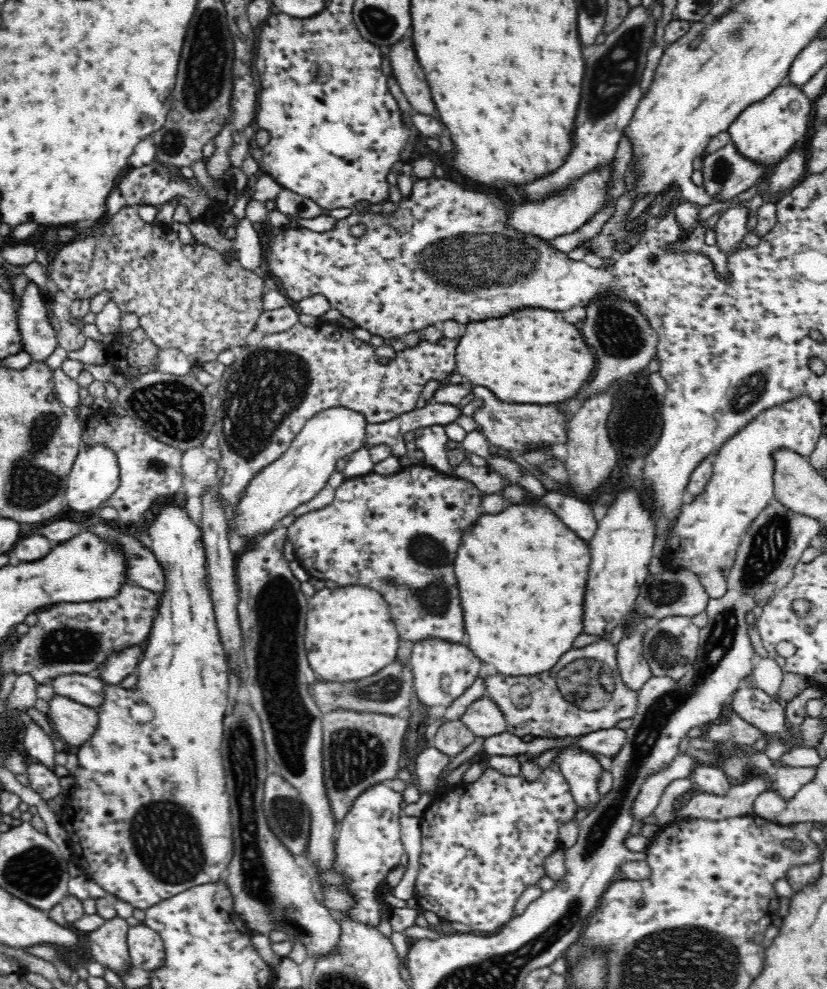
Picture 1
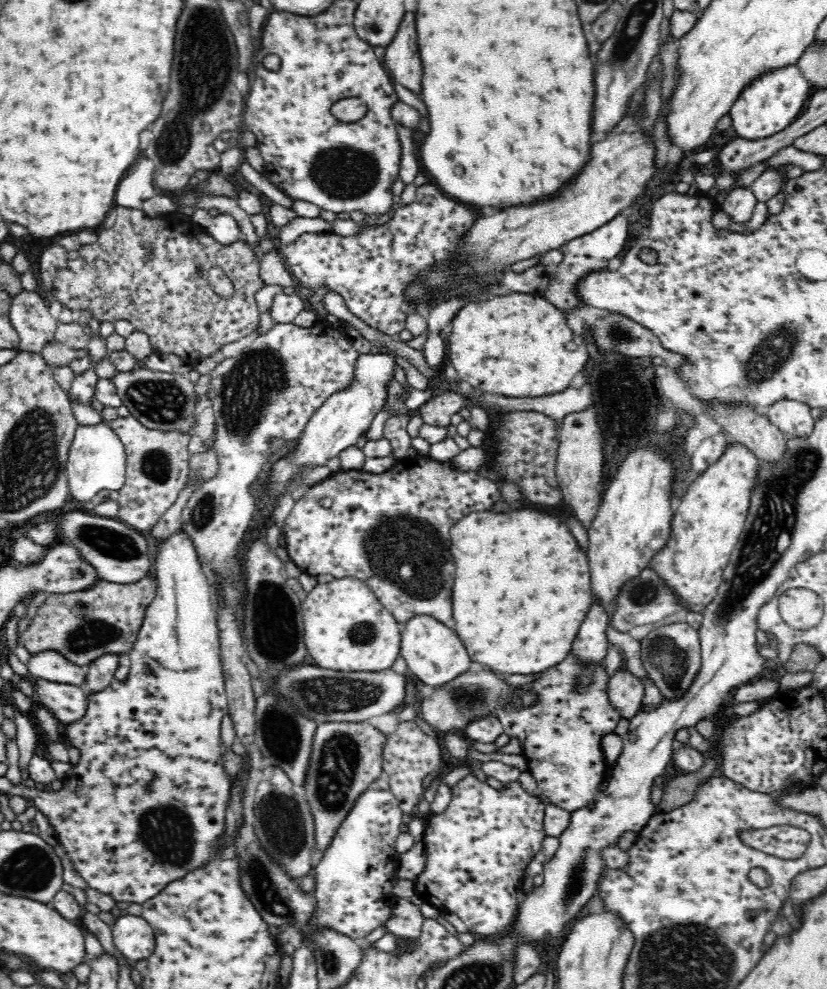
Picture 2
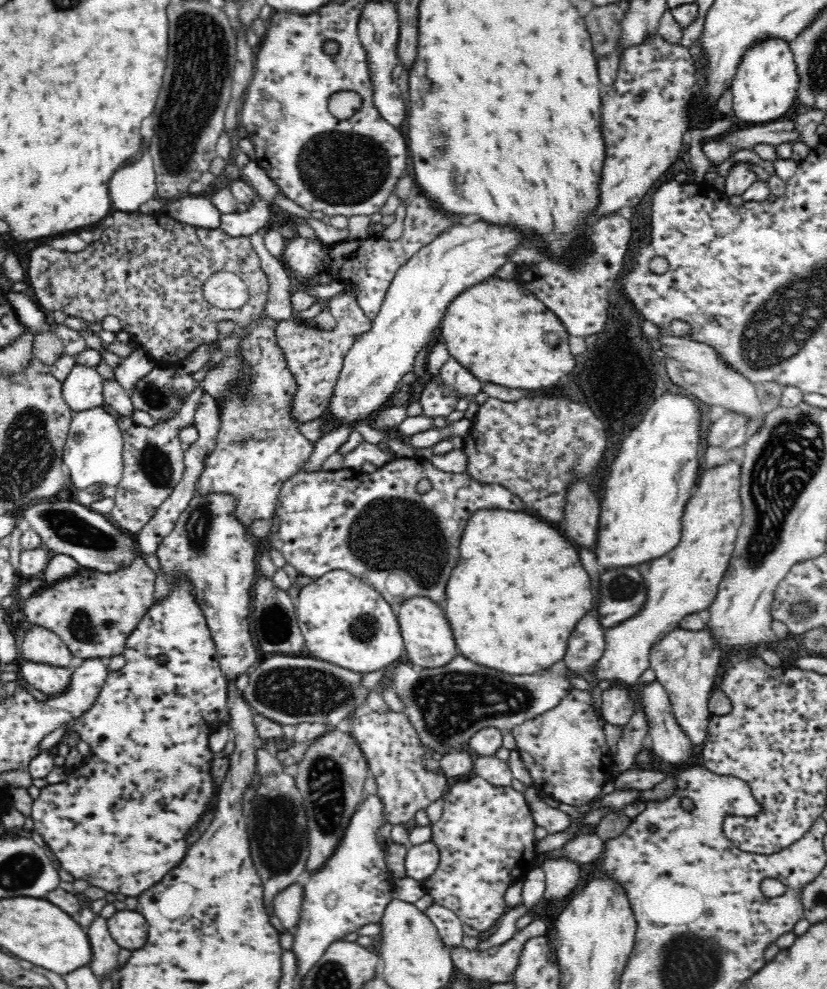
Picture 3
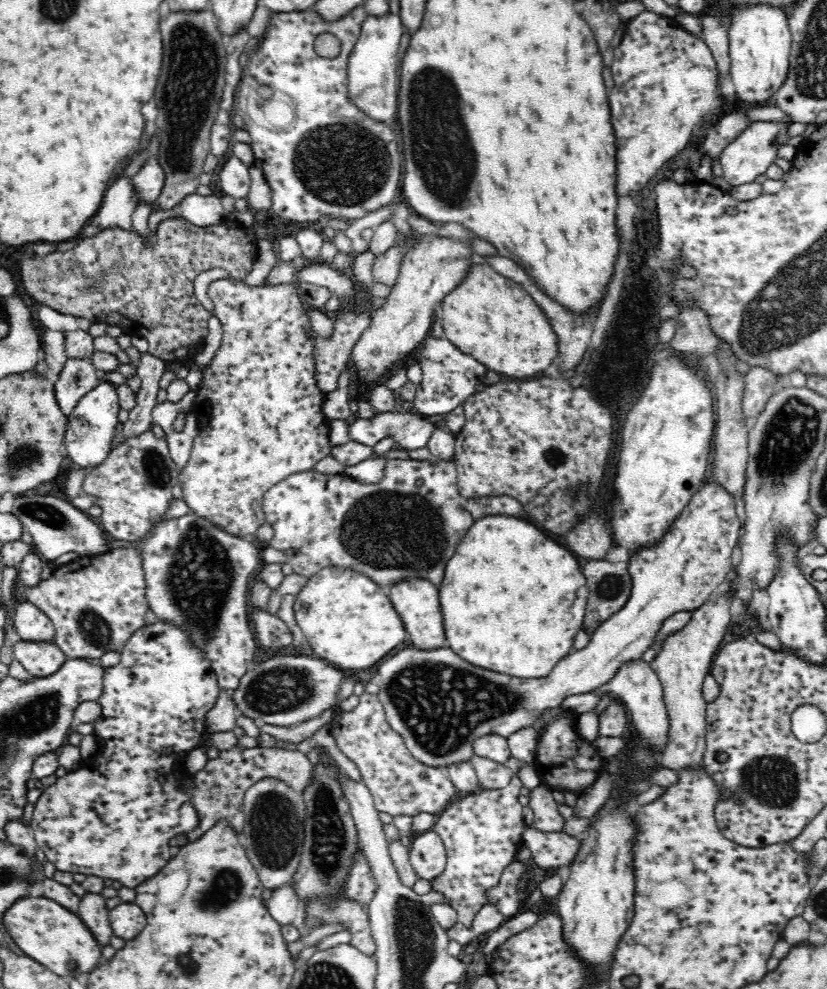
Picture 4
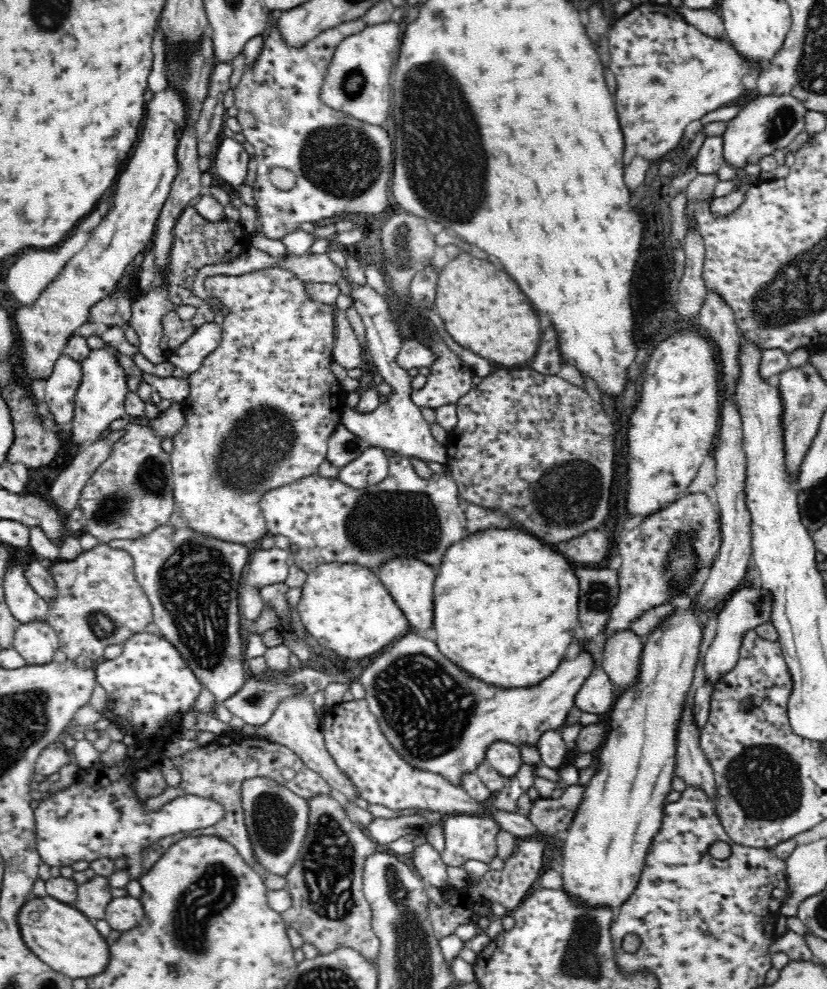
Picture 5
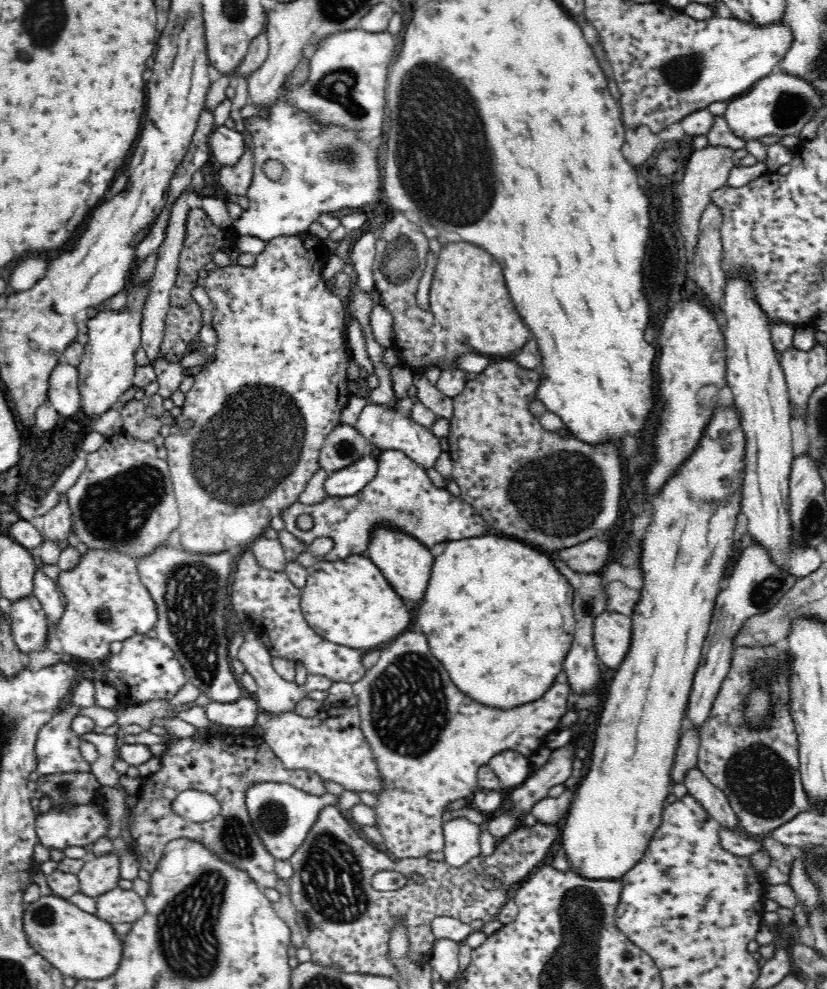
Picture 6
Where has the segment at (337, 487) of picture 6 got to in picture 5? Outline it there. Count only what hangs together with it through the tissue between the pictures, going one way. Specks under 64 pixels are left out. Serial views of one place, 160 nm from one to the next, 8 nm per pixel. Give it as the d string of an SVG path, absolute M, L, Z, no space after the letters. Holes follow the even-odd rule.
M370 446L356 460L339 467L337 479L352 488L377 485L388 476L389 457L384 448Z

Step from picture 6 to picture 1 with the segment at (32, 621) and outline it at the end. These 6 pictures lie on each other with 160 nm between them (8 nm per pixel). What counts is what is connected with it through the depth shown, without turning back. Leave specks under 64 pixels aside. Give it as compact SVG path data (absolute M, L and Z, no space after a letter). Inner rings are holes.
M54 695L50 700L48 728L64 743L80 748L96 732L99 725L98 711L69 698Z

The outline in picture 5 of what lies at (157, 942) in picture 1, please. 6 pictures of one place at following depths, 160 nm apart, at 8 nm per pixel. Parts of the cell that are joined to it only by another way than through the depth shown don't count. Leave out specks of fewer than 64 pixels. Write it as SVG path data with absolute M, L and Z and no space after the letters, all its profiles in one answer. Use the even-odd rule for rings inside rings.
M130 896L114 898L105 912L105 920L113 930L125 933L144 920L145 911L141 901Z

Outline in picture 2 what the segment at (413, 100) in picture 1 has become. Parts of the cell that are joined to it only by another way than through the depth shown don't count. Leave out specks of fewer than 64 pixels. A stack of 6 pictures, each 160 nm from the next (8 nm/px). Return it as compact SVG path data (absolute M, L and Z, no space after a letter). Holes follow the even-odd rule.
M412 6L398 27L396 36L385 47L381 59L397 83L416 96L420 94L420 90L422 90L422 64L420 64L420 56L418 56Z

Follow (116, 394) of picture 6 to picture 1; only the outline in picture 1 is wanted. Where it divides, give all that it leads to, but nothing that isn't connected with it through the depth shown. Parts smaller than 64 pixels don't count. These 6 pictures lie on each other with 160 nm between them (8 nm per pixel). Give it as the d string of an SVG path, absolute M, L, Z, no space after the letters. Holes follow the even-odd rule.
M104 445L81 446L68 475L65 492L67 508L78 510L78 512L88 512L88 510L102 507L103 503L112 496L112 493L116 492L119 476L116 453L110 447L104 447Z

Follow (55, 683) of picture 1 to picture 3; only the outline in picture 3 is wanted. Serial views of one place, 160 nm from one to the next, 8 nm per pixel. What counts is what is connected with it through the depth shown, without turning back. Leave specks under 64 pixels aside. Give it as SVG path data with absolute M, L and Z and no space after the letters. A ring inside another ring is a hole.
M44 627L26 629L20 650L24 661L52 667L69 667L73 658L62 639Z

